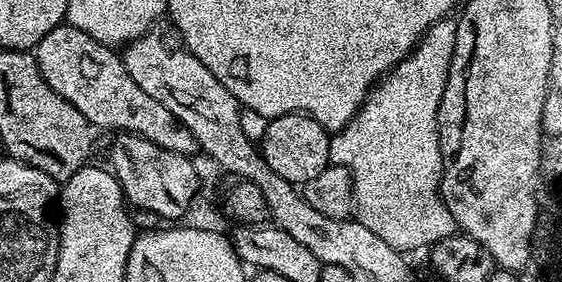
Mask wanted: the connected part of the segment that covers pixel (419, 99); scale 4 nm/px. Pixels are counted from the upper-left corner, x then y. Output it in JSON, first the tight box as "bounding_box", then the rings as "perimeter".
{"bounding_box":[329,16,458,255],"perimeter":[[[452,16],[433,24],[421,36],[421,42],[373,86],[351,123],[329,139],[330,162],[343,166],[353,180],[355,220],[375,231],[387,247],[402,255],[409,255],[412,249],[428,250],[439,239],[458,232],[455,219],[441,198],[441,148],[437,130],[439,99],[443,99],[443,87],[447,87],[447,75],[455,55],[456,30],[457,22]]]}

